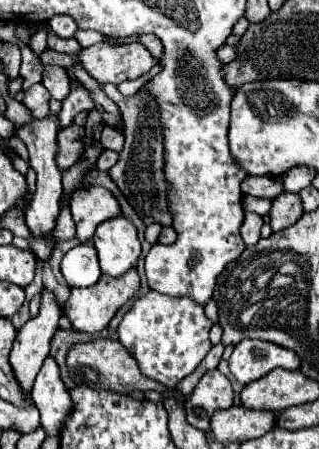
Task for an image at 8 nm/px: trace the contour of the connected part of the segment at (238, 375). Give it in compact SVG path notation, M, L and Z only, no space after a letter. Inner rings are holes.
M242 340L236 344L230 356L230 372L240 384L250 384L262 376L266 376L274 368L298 370L298 358L290 350L262 340Z

